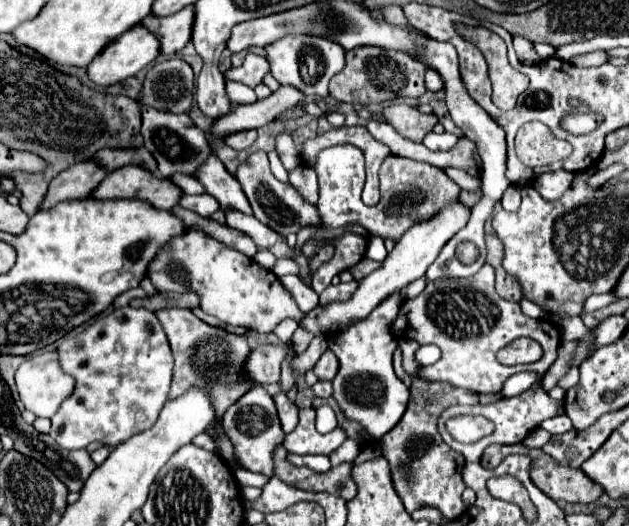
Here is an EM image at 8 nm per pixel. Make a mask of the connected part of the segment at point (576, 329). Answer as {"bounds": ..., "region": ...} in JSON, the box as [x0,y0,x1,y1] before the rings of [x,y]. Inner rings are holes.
{"bounds":[561,317,589,339],"region":[[[579,317],[565,319],[561,323],[561,327],[563,327],[563,339],[581,339],[581,337],[585,337],[589,333],[589,327],[585,327]]]}

